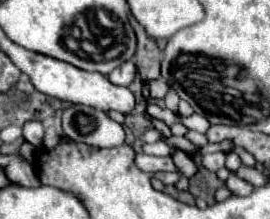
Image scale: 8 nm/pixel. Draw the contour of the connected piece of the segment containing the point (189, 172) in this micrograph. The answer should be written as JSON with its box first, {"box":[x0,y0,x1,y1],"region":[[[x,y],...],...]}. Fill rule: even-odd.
{"box":[172,149,198,177],"region":[[[176,149],[172,157],[174,157],[174,163],[178,165],[182,175],[186,175],[186,177],[194,177],[196,175],[198,167],[196,167],[196,161],[194,161],[194,157],[190,153],[186,153],[182,149]]]}

